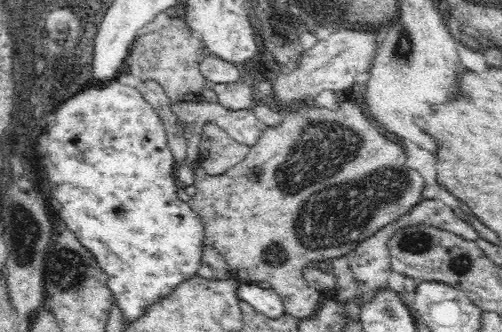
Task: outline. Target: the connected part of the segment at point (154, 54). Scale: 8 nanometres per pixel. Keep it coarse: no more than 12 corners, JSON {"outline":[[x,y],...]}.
{"outline":[[183,18],[134,39],[126,71],[203,100],[208,57]]}

